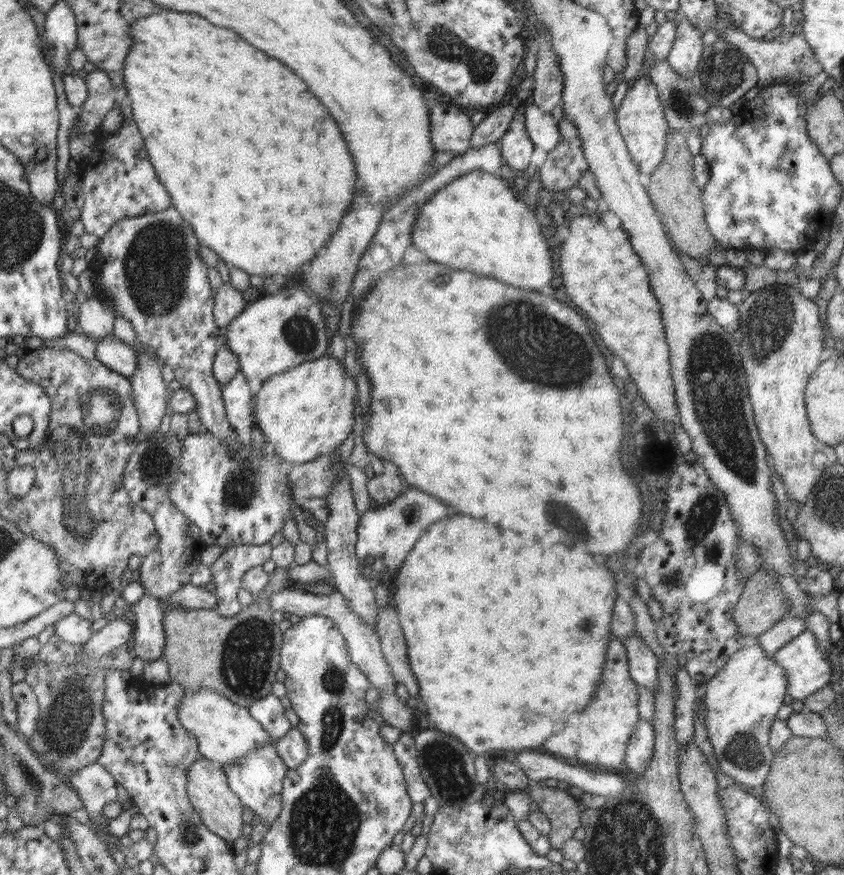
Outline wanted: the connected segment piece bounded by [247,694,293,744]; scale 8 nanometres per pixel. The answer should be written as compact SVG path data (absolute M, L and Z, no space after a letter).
M272 694L256 700L248 708L252 718L257 720L261 727L271 736L274 744L284 738L293 728L284 714L284 706L280 703L280 697Z

